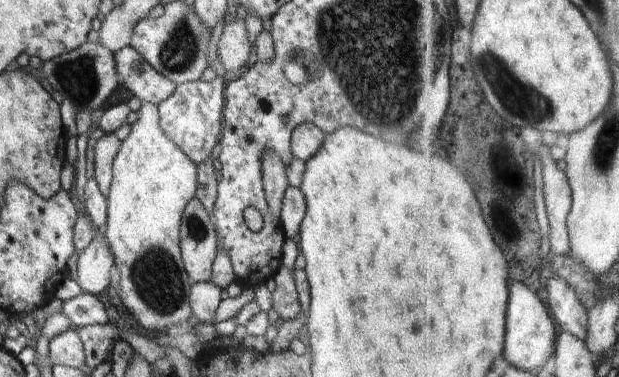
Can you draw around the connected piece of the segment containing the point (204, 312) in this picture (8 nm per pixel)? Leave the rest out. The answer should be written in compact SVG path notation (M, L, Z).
M212 282L192 283L189 294L191 311L206 324L215 324L214 315L221 301L222 289Z

